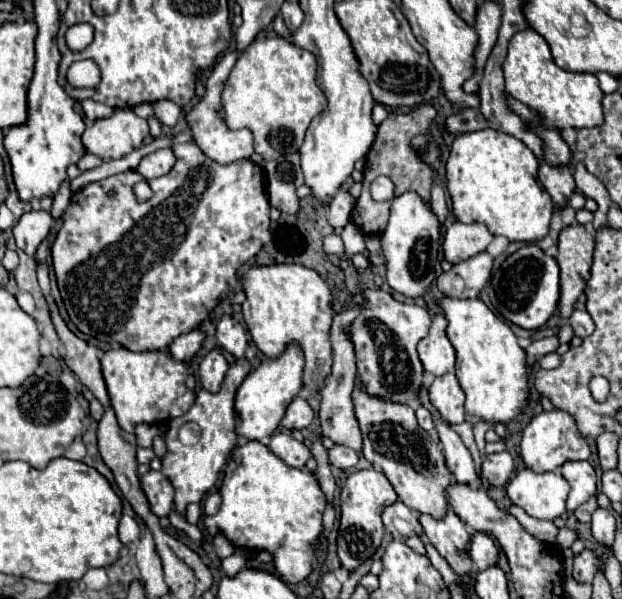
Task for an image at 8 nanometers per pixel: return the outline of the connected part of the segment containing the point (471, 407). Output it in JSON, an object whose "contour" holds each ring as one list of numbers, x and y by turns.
{"contour":[[445,297,439,301,439,307,443,309,449,321,447,337,457,351,455,373,467,395,465,411,473,417,479,417,485,423,511,423,523,413,529,401,529,373,527,373,525,351,519,347,515,333,509,329,507,323,495,317,495,313,481,299,447,299]]}

